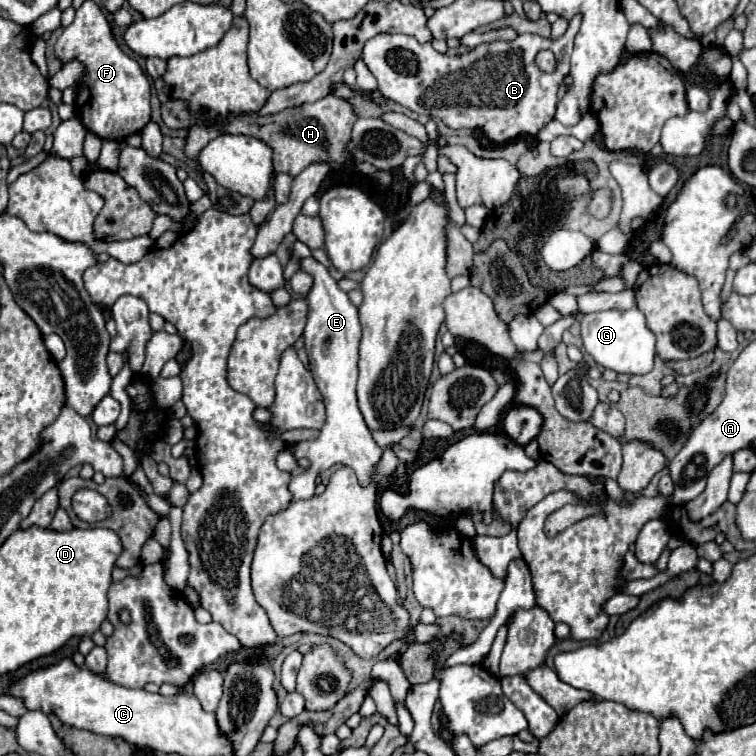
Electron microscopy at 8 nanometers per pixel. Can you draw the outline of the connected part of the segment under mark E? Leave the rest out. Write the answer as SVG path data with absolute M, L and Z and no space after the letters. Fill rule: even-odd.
M314 257L300 259L300 271L306 271L314 281L310 293L306 295L308 321L304 329L304 345L310 359L310 373L324 397L326 423L320 429L318 439L302 441L296 447L296 457L306 457L310 461L310 467L299 476L292 477L288 486L292 493L292 501L313 497L318 473L338 463L352 467L360 483L366 485L372 477L374 465L380 459L380 447L372 439L370 429L356 401L356 379L358 379L356 363L358 363L358 343L360 343L360 333L362 333L360 321L358 321L358 309L352 305L348 295L338 287L328 267L316 261Z

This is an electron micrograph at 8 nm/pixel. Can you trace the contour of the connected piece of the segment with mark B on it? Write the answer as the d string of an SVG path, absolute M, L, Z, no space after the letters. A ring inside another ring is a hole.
M576 15L568 31L558 39L550 41L540 35L520 35L514 41L494 41L494 43L484 43L472 49L466 55L442 55L434 51L430 43L418 43L416 37L404 35L404 33L380 33L366 41L362 49L362 61L370 69L370 73L378 81L378 89L382 91L384 97L420 113L420 115L430 115L432 119L442 119L448 127L452 129L482 129L490 141L494 143L508 143L518 139L520 135L536 135L552 117L556 111L556 93L558 87L562 85L564 77L570 71L570 55L574 47L574 37L580 29L582 17ZM550 49L556 55L556 69L552 73L542 71L536 63L534 57L538 51Z

